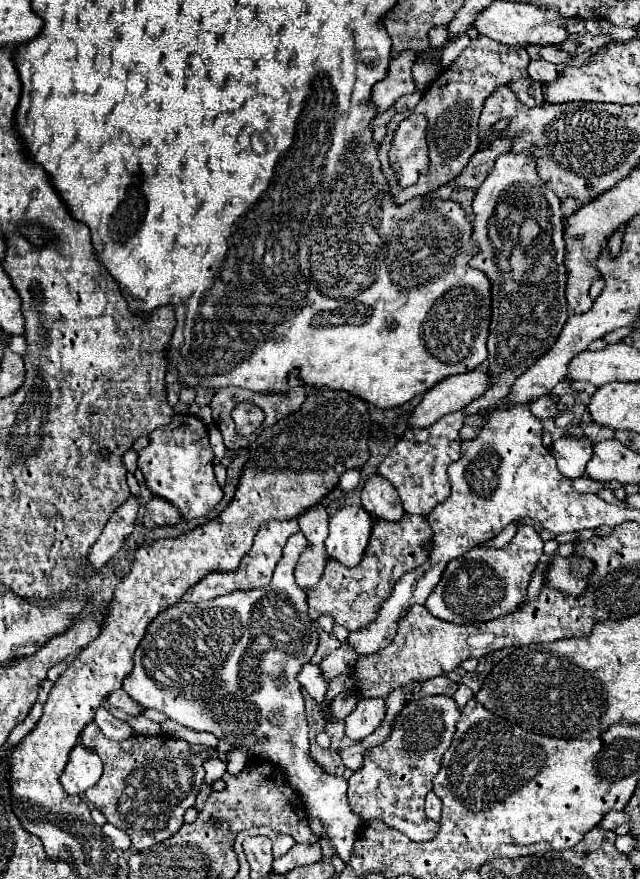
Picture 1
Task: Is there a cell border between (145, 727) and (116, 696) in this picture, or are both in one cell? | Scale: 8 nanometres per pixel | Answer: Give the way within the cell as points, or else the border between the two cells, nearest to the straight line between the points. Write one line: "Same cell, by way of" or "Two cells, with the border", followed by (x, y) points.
Two cells, with the border (108, 708), (115, 707), (121, 709), (125, 714), (131, 716), (142, 715)

